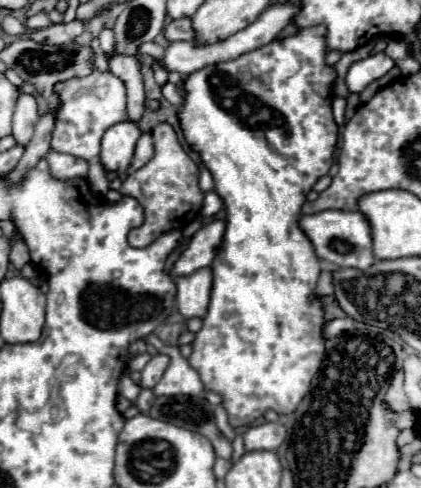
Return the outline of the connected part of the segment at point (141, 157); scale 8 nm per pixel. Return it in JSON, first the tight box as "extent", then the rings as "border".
{"extent":[129,133,153,171],"border":[[[143,133],[137,141],[137,147],[135,147],[135,155],[133,155],[133,161],[131,161],[131,167],[129,171],[137,171],[141,169],[149,159],[153,157],[153,139],[149,133]]]}

